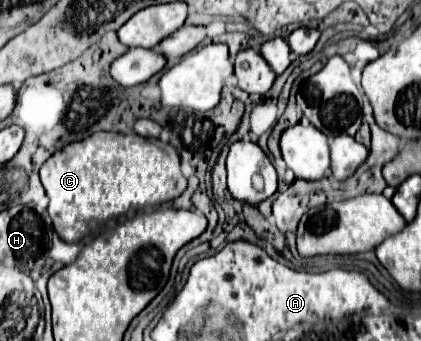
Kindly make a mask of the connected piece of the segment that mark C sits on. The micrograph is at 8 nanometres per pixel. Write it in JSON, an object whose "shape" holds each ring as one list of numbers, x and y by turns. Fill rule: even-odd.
{"shape":[[110,132,94,134,82,142,74,142,58,150,40,168,40,180,50,198,48,212,54,230,64,242,78,242,80,238,90,234,88,224,92,221,106,222,126,214,130,208,162,204,180,196,186,190,186,178,180,172,180,156,170,144,162,144,158,138,150,138,148,142,136,134,124,136,124,134,110,134]]}

